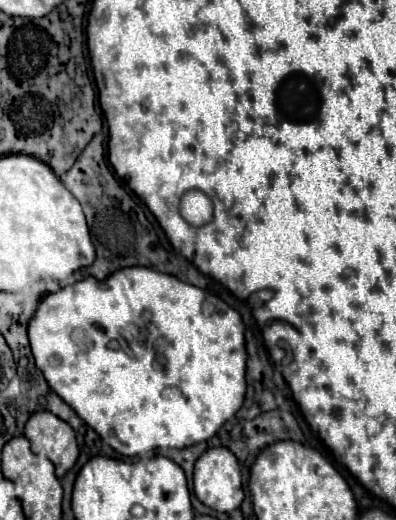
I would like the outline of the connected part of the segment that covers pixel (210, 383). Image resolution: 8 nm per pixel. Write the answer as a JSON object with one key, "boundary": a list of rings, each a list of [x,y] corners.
{"boundary":[[[128,268],[128,270],[116,272],[114,276],[110,276],[104,282],[98,282],[96,278],[86,278],[72,286],[66,286],[60,292],[48,294],[42,298],[34,318],[28,324],[28,336],[30,336],[30,346],[32,346],[36,366],[44,374],[50,388],[68,406],[72,406],[74,412],[90,428],[94,428],[94,432],[102,440],[106,440],[112,450],[116,450],[122,456],[130,456],[130,458],[144,456],[148,452],[162,450],[162,448],[188,448],[198,442],[204,442],[204,440],[212,438],[218,432],[218,428],[238,412],[238,408],[242,406],[244,396],[246,396],[246,358],[248,358],[248,354],[246,354],[246,344],[244,344],[244,332],[246,332],[246,326],[244,326],[240,314],[234,308],[226,306],[220,298],[216,298],[192,284],[180,282],[174,276],[168,276],[168,274],[150,270],[150,268]]]}

